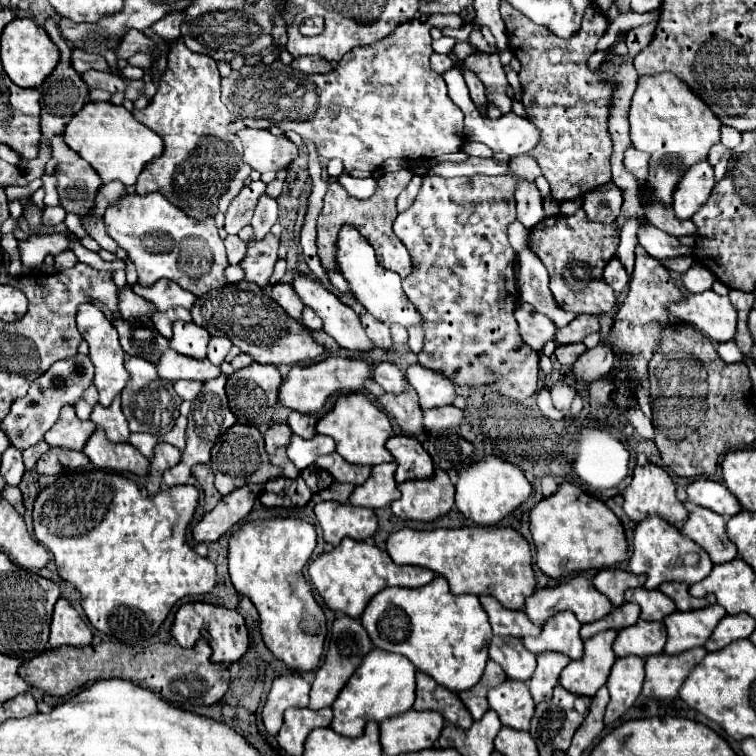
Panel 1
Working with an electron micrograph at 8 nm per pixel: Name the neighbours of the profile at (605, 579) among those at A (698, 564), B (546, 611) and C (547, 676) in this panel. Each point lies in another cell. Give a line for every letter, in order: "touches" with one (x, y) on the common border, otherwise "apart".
A: touches (633, 573)
B: touches (602, 593)
C: apart

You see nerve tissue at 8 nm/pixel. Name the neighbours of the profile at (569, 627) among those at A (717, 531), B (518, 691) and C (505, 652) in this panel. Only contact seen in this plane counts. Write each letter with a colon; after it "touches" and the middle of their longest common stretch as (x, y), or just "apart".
A: apart
B: apart
C: touches (527, 648)

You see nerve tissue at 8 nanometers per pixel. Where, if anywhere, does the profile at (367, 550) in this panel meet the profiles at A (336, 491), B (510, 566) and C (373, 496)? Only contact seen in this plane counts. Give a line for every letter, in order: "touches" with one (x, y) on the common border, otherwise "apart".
A: apart
B: touches (407, 564)
C: apart

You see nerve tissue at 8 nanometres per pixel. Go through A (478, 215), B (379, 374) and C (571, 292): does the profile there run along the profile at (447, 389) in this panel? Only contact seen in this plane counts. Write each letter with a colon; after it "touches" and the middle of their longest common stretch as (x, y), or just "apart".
A: touches (438, 372)
B: touches (407, 378)
C: apart

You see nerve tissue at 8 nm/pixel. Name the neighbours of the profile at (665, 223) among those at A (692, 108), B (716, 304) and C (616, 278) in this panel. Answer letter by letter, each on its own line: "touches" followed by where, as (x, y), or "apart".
A: touches (656, 201)
B: apart
C: apart

